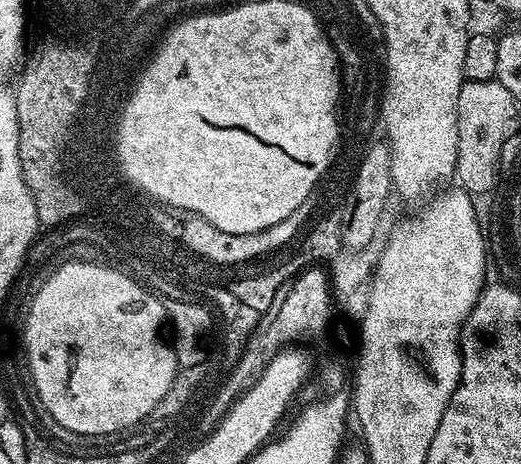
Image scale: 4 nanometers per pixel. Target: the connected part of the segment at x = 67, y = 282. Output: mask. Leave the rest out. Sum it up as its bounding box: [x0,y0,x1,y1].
[23,263,176,436]

